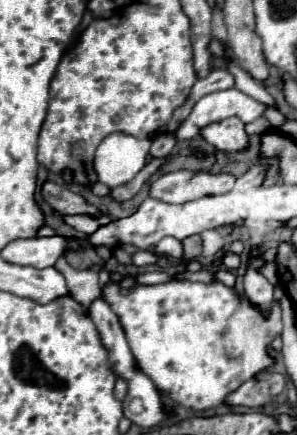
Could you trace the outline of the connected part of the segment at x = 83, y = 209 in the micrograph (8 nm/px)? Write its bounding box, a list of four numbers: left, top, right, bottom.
[41,181,101,219]

